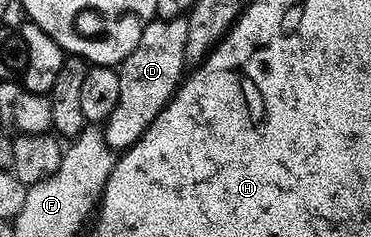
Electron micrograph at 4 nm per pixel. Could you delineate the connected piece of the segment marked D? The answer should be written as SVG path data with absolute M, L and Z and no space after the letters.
M173 17L171 21L155 19L148 23L140 43L117 66L120 79L120 99L112 115L104 123L106 142L115 151L125 151L135 145L144 135L146 128L160 115L160 111L170 102L180 82L182 68L188 65L186 44L188 43L188 23L186 17Z

